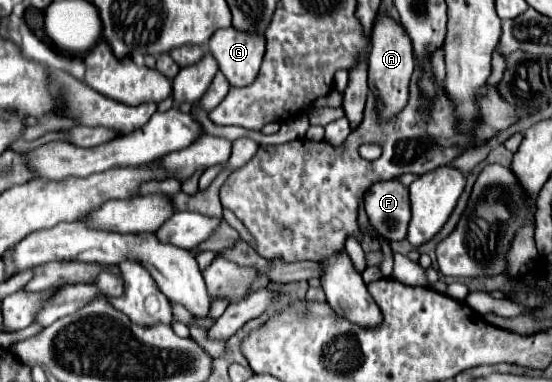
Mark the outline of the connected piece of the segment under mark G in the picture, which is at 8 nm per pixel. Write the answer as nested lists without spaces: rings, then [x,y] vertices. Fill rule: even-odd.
[[[229,26],[217,30],[207,42],[207,48],[231,86],[247,86],[257,78],[265,54],[265,36],[257,32],[239,32]]]

